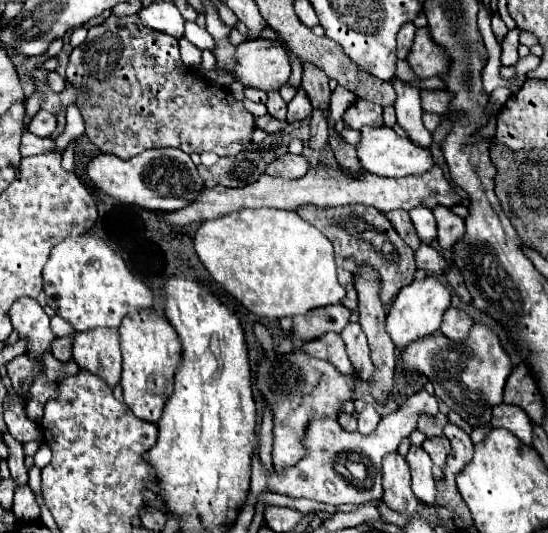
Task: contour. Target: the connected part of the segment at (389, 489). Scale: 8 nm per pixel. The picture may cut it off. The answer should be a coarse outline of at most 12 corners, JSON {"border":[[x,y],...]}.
{"border":[[393,452],[383,460],[383,502],[413,516],[409,468]]}

